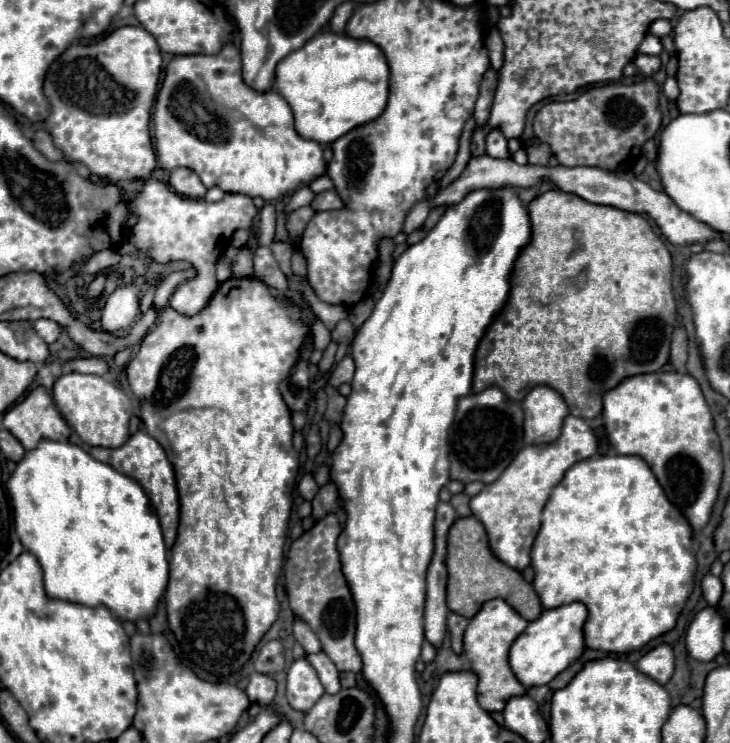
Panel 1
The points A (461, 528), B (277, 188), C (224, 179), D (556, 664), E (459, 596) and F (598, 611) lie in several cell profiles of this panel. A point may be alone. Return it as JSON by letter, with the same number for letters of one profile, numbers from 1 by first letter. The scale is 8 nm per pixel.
{"A":1,"B":2,"C":2,"D":3,"E":1,"F":4}

